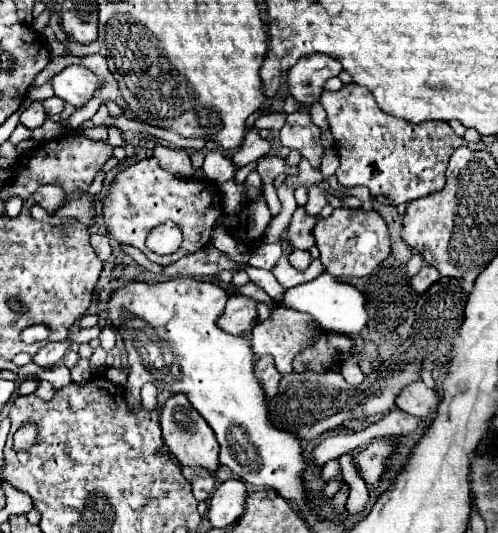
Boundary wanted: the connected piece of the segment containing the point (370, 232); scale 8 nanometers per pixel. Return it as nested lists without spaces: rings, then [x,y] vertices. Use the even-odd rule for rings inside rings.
[[[334,209],[332,217],[328,219],[318,217],[314,237],[324,271],[332,273],[338,281],[348,277],[366,277],[390,255],[388,225],[376,211]]]

